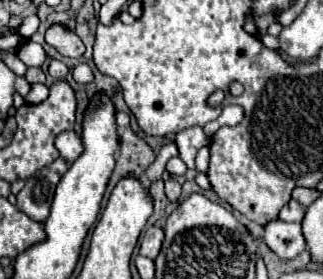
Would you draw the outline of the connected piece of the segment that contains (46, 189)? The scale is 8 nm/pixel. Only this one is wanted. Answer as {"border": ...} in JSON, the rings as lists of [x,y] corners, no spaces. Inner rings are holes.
{"border":[[[57,158],[53,164],[37,170],[31,178],[25,180],[25,186],[17,194],[17,208],[25,212],[31,220],[43,222],[49,216],[49,208],[53,202],[55,186],[61,176],[69,170],[69,162]]]}

